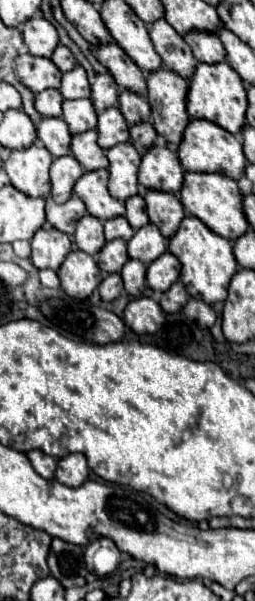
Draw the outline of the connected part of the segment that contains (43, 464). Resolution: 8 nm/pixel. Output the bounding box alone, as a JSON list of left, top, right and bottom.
[27,451,57,479]

